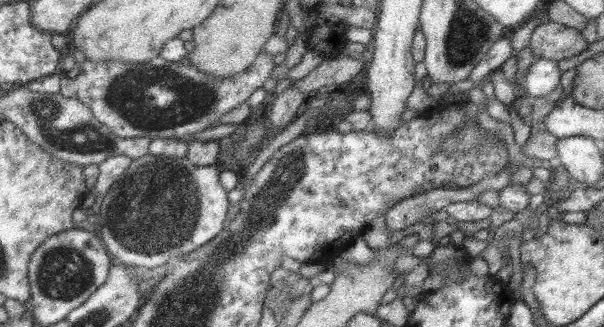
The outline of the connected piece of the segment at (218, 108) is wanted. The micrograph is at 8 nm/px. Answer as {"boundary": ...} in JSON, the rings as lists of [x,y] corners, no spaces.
{"boundary":[[[260,52],[243,73],[232,75],[231,78],[210,76],[185,61],[170,62],[159,56],[141,63],[116,62],[115,60],[92,62],[85,59],[80,64],[82,70],[72,78],[60,71],[58,93],[63,98],[72,98],[81,102],[83,106],[87,106],[92,116],[117,137],[148,137],[150,140],[179,138],[201,133],[203,129],[219,121],[219,118],[223,117],[227,111],[245,102],[255,89],[262,87],[263,82],[269,78],[271,68],[275,66],[271,61],[272,58]]]}

